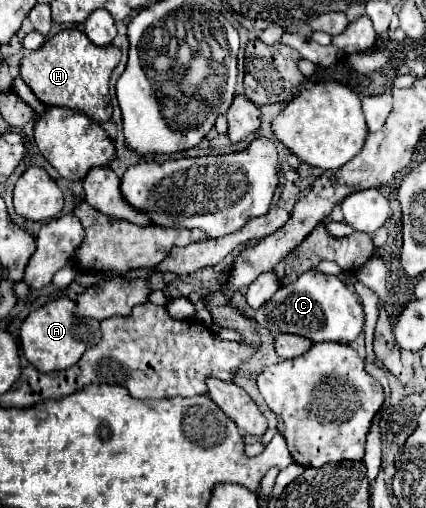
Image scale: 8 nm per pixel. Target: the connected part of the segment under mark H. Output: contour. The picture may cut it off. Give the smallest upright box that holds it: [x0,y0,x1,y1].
[20,28,120,124]

